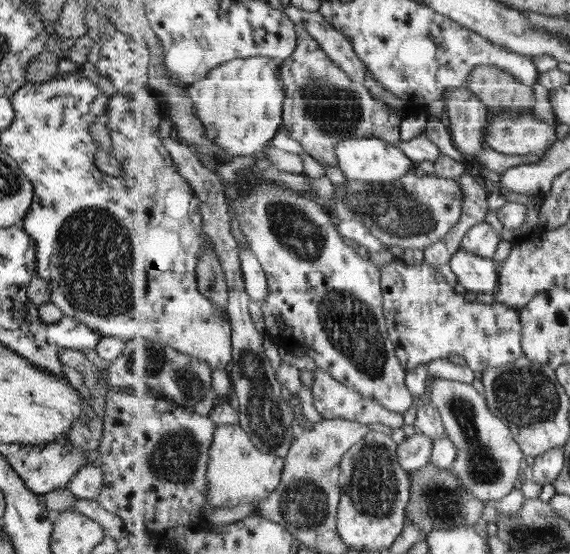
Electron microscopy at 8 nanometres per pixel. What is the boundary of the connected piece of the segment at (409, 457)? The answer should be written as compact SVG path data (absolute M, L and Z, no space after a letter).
M416 431L399 444L398 460L406 472L413 474L428 465L432 453L433 440L427 434Z

